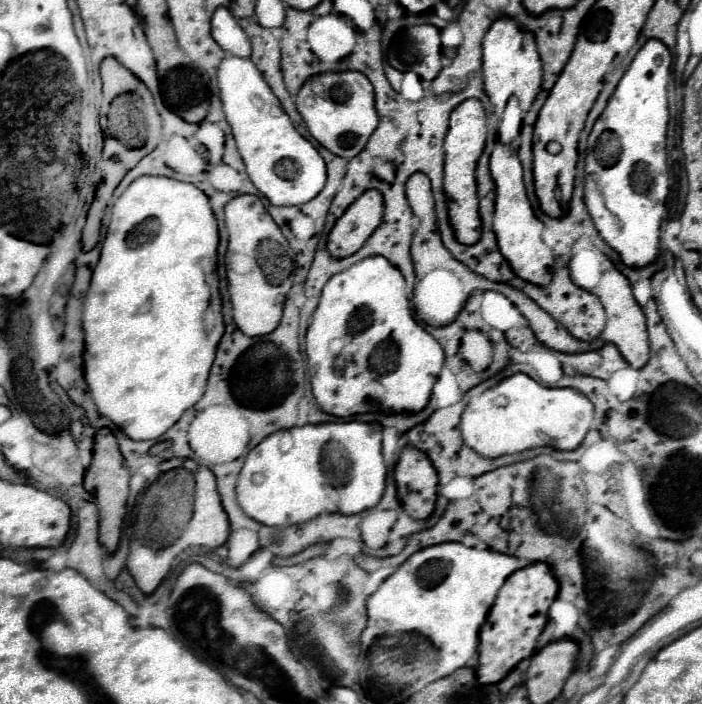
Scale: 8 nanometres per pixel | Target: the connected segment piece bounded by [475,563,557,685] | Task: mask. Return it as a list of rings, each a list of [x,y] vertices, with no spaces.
[[[531,563],[507,577],[479,633],[479,665],[475,677],[481,685],[499,683],[521,659],[533,655],[537,637],[547,623],[547,609],[555,595],[557,581],[545,563]]]

